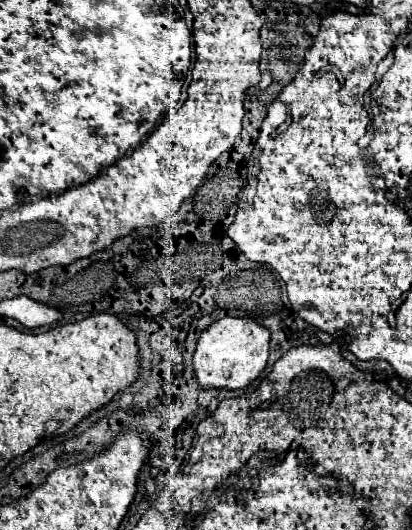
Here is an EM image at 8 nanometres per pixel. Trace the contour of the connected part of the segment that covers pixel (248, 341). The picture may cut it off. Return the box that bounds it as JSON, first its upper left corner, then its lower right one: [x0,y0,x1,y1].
[195,316,269,388]

